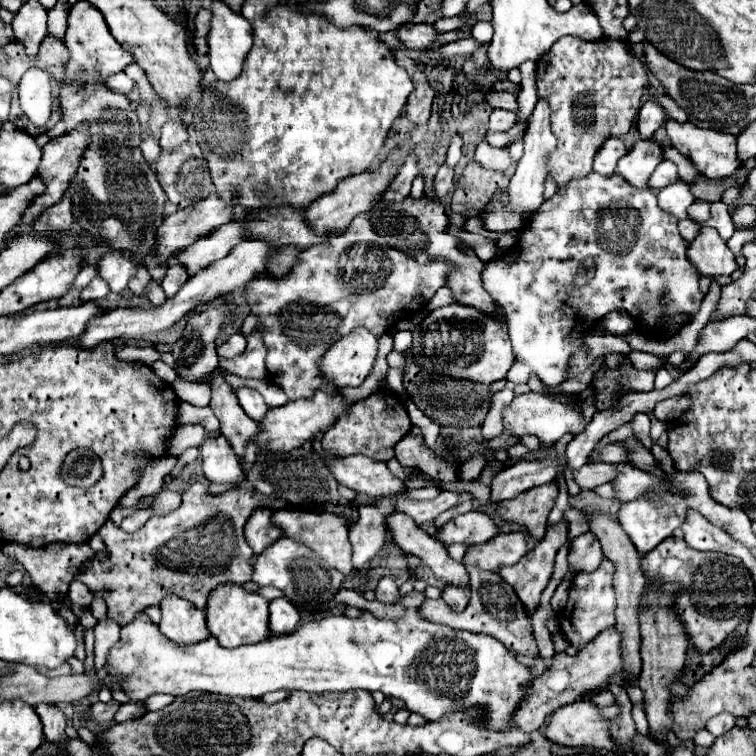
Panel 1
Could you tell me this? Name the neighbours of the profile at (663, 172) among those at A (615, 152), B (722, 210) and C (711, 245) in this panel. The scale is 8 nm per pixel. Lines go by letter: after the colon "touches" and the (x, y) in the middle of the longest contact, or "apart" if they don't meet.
A: apart
B: apart
C: apart

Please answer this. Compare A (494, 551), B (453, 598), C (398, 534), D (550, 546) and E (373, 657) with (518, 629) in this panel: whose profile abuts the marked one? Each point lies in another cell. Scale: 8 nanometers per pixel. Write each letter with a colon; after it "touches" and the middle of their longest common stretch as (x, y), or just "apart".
A: touches (481, 569)
B: touches (450, 607)
C: touches (469, 576)
D: touches (515, 593)
E: touches (464, 629)

